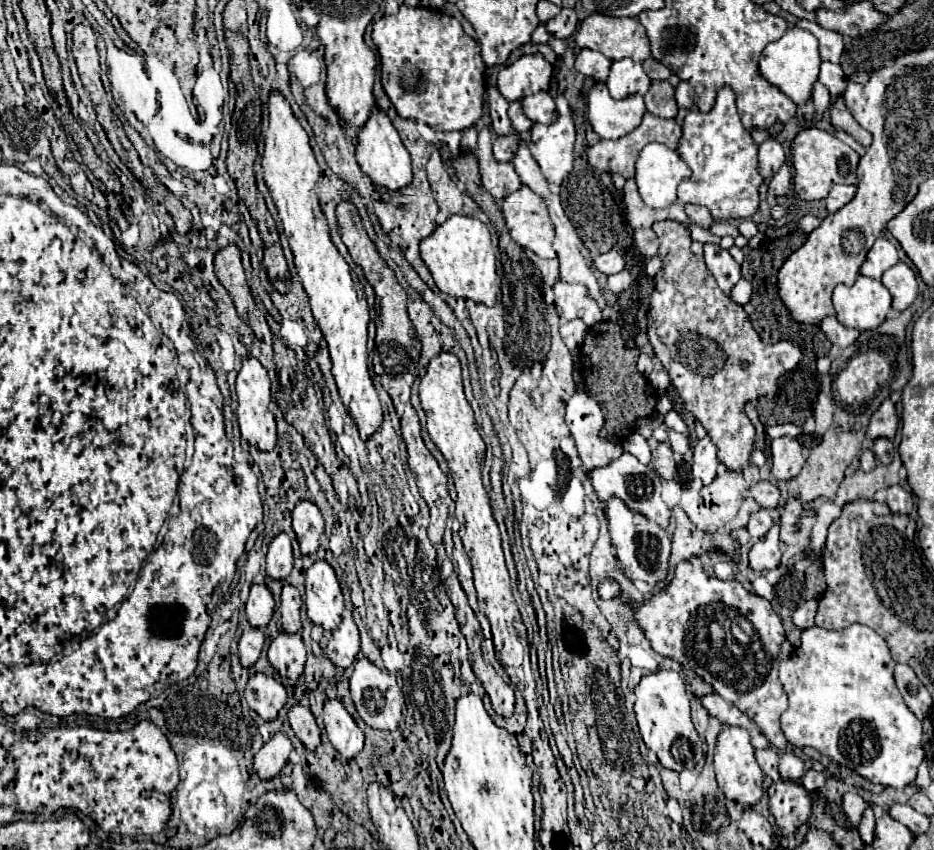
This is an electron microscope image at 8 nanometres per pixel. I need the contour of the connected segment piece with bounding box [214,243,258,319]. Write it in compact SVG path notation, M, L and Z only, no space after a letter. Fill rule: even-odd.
M234 243L226 245L214 257L214 271L218 275L218 281L224 285L224 289L232 295L232 301L236 303L238 315L244 319L246 311L252 311L258 307L256 307L254 297L250 293L240 255L242 253Z

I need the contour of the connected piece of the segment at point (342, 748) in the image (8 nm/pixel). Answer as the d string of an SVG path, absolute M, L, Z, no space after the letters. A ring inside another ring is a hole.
M326 699L324 703L324 727L328 733L330 743L336 747L336 751L352 759L358 755L364 747L364 733L352 719L352 715L346 711L340 699Z

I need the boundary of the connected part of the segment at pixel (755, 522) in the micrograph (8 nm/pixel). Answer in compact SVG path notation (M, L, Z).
M760 509L760 511L752 513L752 515L750 515L750 521L748 521L748 525L746 525L748 533L750 533L752 537L758 537L758 539L764 537L770 527L772 527L772 517L770 517L770 511L768 511L768 509Z

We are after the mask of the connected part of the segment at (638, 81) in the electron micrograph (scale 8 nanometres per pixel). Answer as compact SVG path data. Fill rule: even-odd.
M618 59L612 63L606 87L614 99L624 99L630 95L646 95L650 79L642 69L642 63L632 59Z

